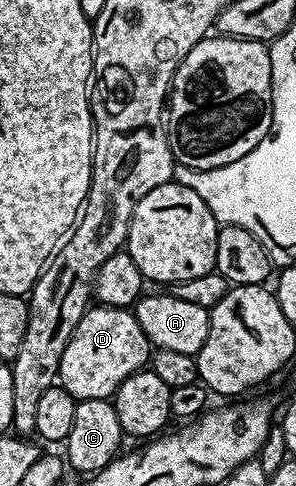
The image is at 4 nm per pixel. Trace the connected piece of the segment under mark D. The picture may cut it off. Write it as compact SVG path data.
M92 304L85 310L82 320L78 320L66 344L66 352L62 352L58 382L70 396L82 402L111 399L122 380L149 365L153 353L154 347L131 309Z

